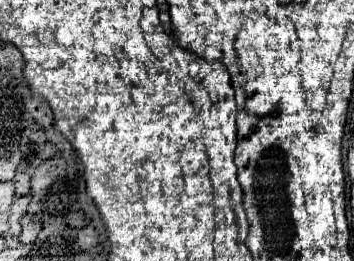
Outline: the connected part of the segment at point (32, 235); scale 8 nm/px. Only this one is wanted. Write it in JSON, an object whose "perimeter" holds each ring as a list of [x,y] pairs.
{"perimeter":[[[29,214],[25,216],[21,219],[22,232],[20,234],[20,241],[23,244],[32,244],[32,242],[34,242],[38,237],[42,225],[37,221],[37,219],[33,218],[34,216]]]}

